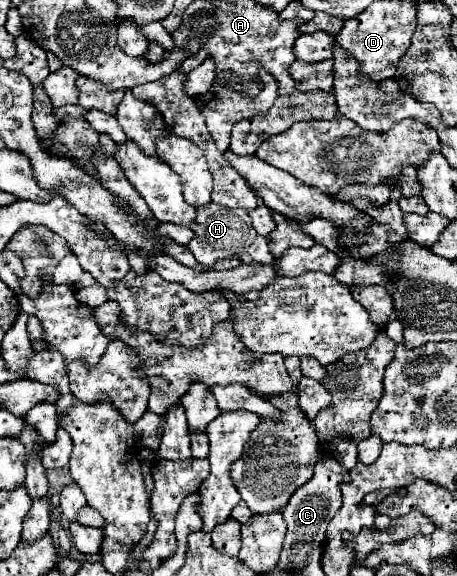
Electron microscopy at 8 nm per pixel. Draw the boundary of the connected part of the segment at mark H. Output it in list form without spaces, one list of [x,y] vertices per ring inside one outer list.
[[[215,202],[197,208],[197,218],[195,218],[195,224],[191,226],[191,230],[195,232],[195,240],[191,240],[189,250],[197,258],[197,262],[201,262],[207,268],[211,268],[211,264],[215,264],[221,258],[243,254],[257,236],[257,232],[251,228],[251,218],[247,214],[247,210],[223,208]]]

